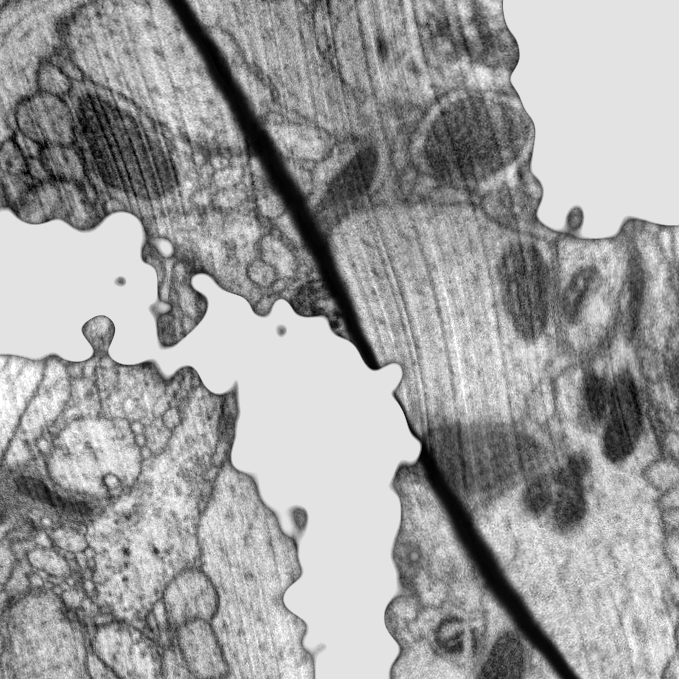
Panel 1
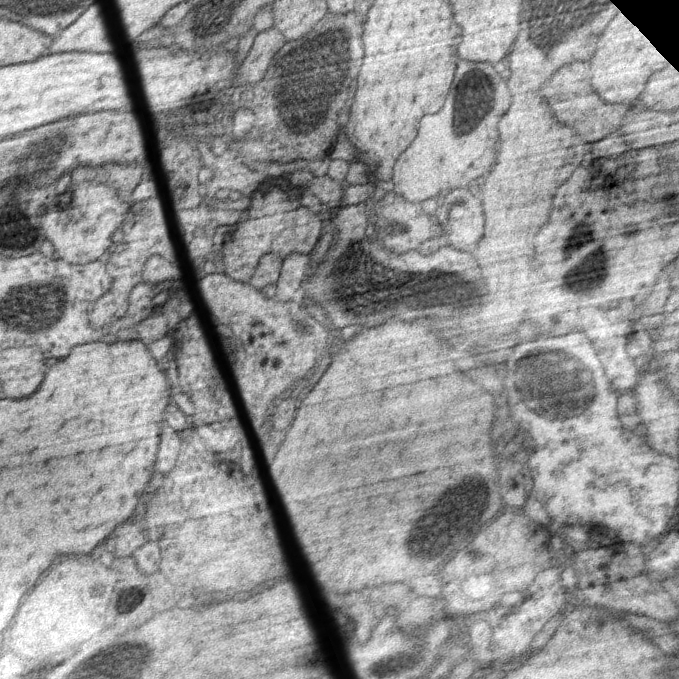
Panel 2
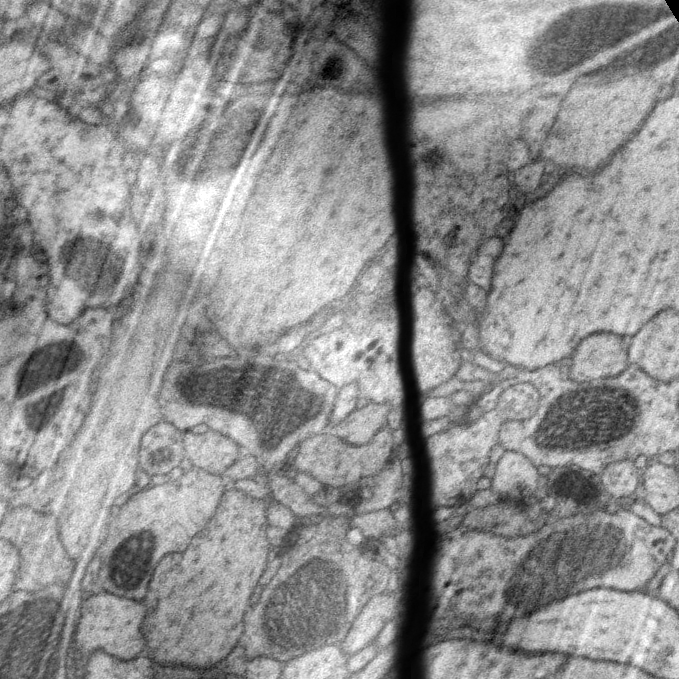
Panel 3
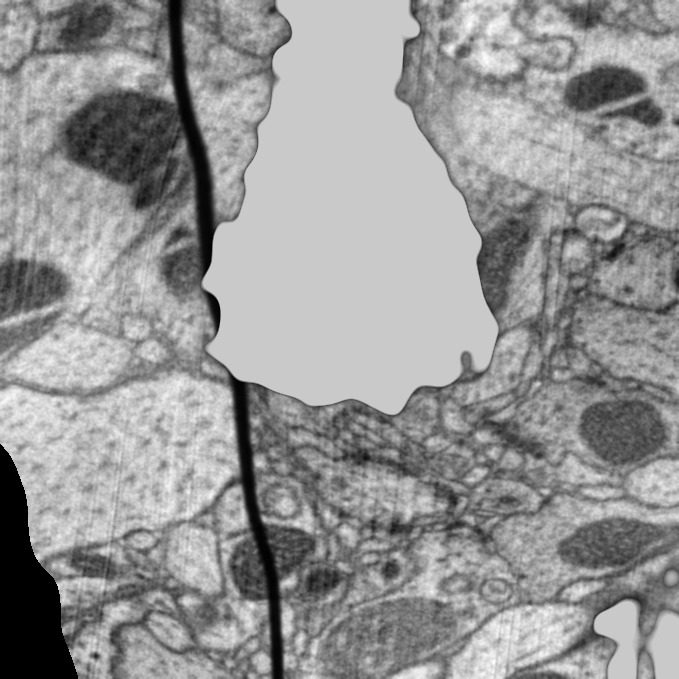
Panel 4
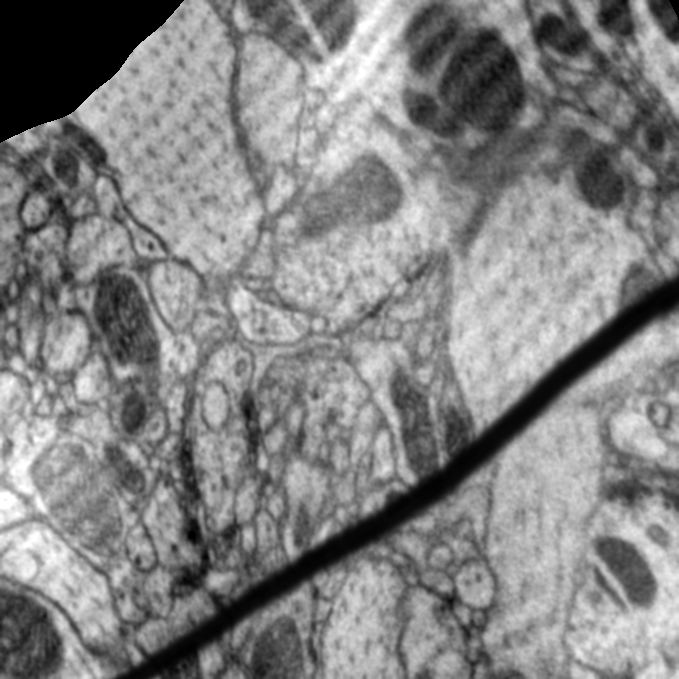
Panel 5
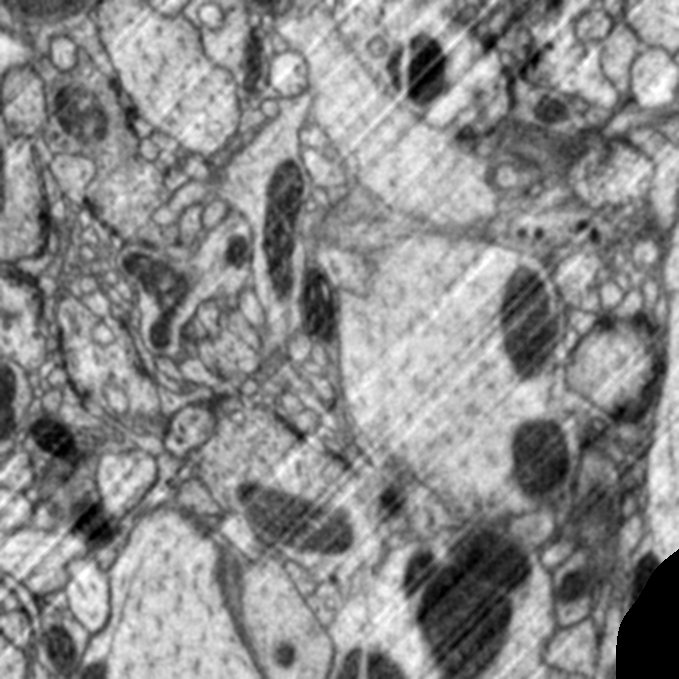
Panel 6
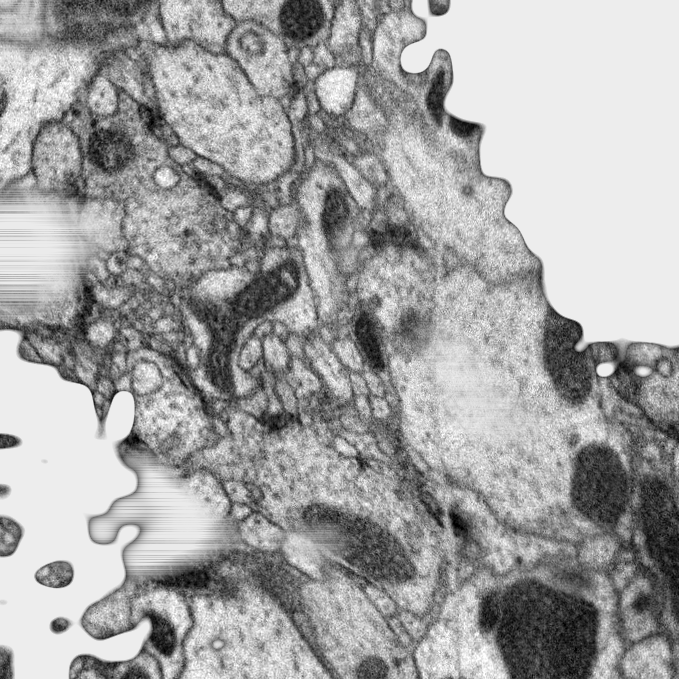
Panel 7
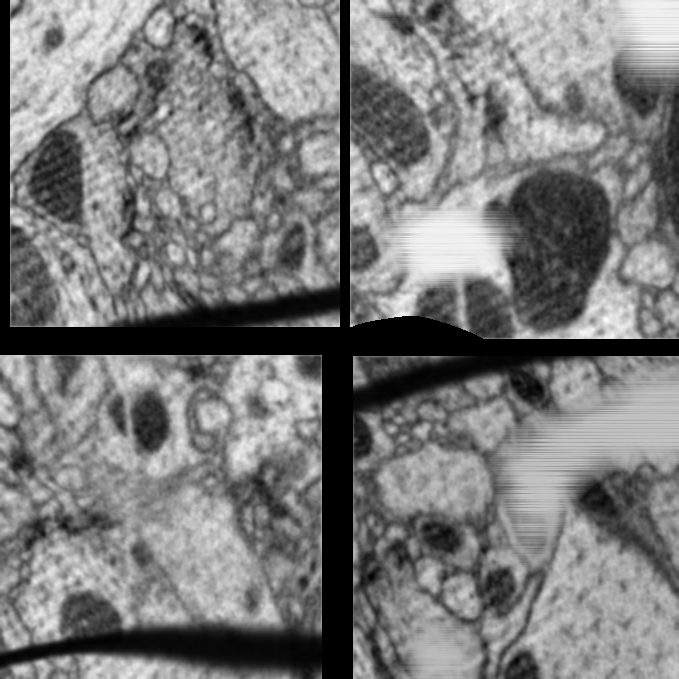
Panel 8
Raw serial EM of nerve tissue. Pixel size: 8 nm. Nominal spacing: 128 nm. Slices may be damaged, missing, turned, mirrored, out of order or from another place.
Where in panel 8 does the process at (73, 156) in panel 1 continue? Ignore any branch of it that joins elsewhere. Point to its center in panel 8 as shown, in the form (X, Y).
(145, 150)

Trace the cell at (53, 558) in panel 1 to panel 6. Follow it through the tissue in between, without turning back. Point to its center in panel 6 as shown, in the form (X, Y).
(3, 510)

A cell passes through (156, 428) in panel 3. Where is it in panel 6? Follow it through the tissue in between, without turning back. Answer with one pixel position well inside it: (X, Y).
(288, 72)

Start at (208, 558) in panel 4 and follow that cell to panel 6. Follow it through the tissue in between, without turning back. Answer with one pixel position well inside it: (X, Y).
(39, 560)

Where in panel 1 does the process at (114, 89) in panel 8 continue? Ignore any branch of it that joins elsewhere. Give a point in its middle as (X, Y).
(46, 119)

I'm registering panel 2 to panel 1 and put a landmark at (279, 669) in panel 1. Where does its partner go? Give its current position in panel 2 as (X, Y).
(8, 490)

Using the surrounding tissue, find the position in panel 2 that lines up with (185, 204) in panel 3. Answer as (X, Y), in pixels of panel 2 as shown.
(474, 459)

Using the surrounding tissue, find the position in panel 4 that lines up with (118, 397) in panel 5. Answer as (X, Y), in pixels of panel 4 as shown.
(301, 586)

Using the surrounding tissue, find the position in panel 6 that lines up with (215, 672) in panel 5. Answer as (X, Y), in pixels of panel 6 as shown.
(15, 129)

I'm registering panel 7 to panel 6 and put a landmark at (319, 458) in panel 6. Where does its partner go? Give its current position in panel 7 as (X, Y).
(386, 479)

